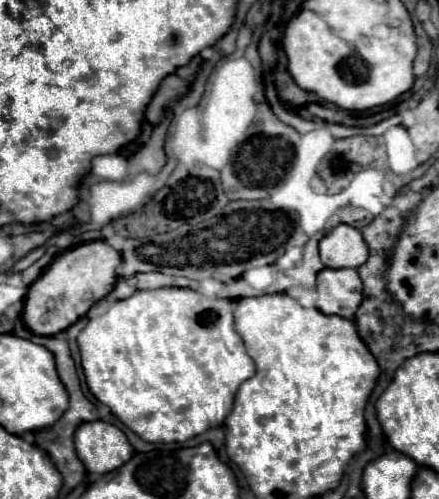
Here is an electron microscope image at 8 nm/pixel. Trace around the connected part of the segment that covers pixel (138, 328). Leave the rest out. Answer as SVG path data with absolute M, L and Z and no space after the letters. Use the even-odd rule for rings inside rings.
M191 288L143 289L135 292L127 300L117 300L117 302L102 300L97 302L87 314L89 324L77 336L77 344L79 344L79 352L81 352L81 366L83 366L83 374L85 374L85 382L89 386L89 392L101 404L109 406L111 414L115 418L119 418L137 436L141 436L141 440L145 440L145 442L185 442L185 440L189 440L197 434L203 434L209 428L221 426L225 422L229 410L233 408L233 398L235 398L239 386L245 380L253 378L253 374L255 374L255 364L247 356L241 336L235 332L233 308L235 308L233 300L221 300L221 298L217 298L208 292L201 293Z

